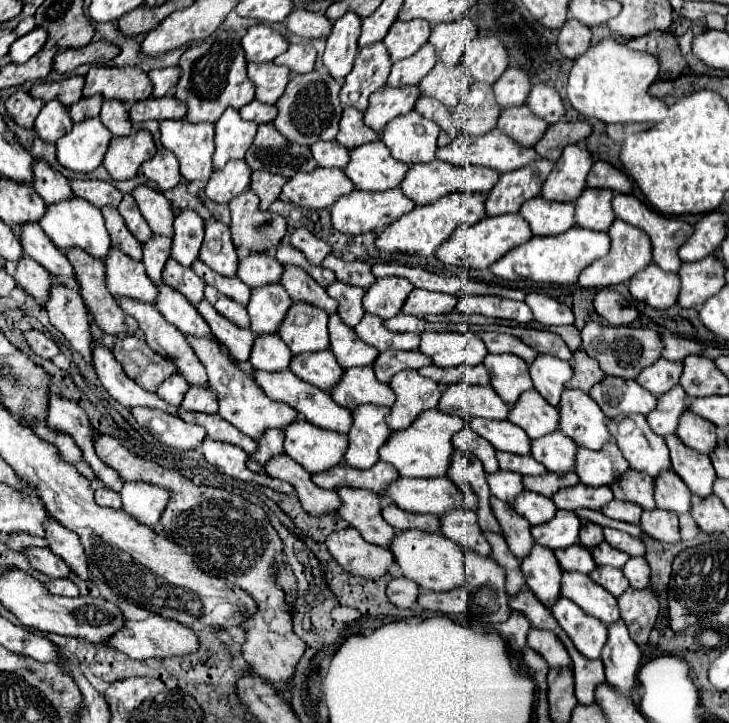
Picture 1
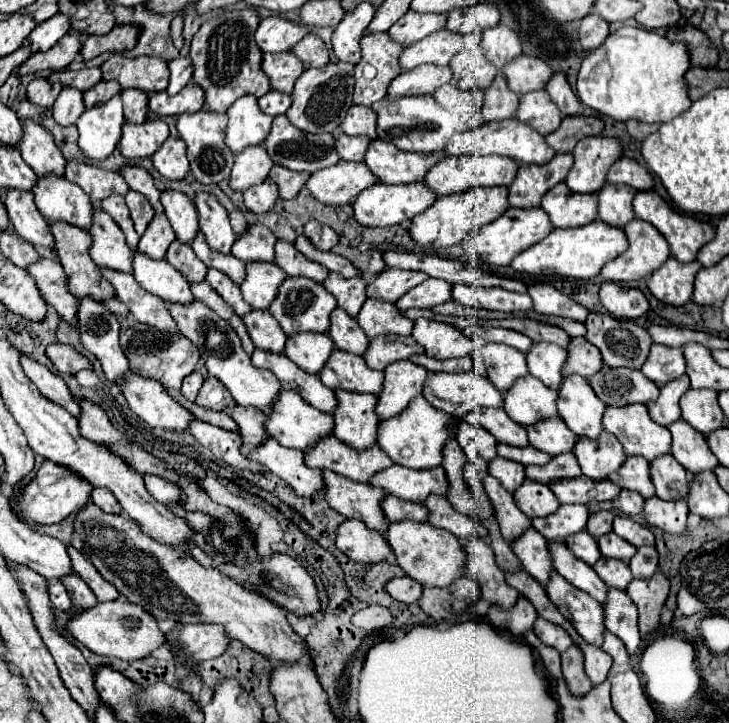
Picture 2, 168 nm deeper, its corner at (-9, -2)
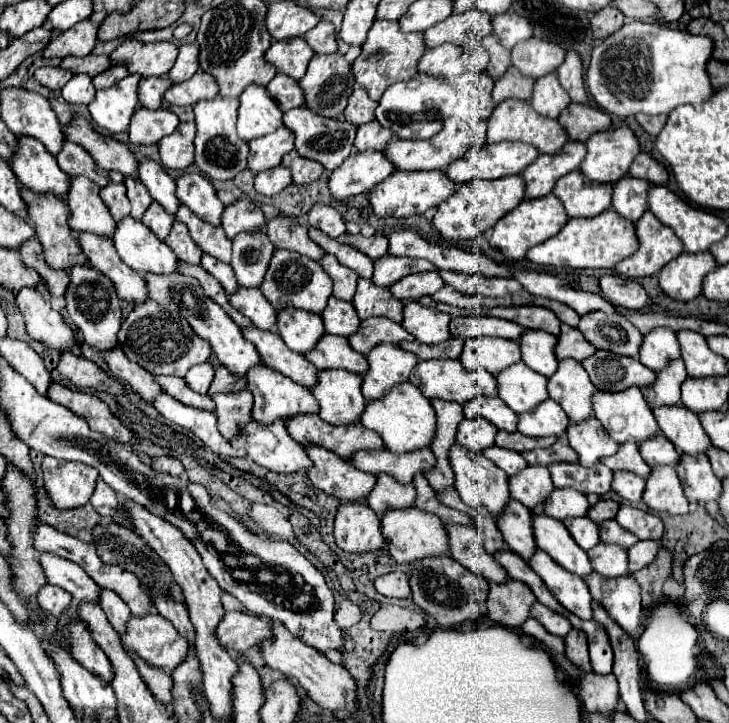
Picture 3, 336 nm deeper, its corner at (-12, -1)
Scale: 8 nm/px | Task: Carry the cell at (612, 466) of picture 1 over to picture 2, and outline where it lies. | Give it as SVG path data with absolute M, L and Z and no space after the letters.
M603 431L597 441L581 437L573 453L581 465L583 475L593 481L609 479L609 475L619 471L627 459L621 443L607 431Z

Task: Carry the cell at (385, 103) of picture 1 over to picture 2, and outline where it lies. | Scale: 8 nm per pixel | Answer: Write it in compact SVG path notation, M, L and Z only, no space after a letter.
M421 65L413 71L405 71L395 77L389 85L387 99L399 99L403 95L431 95L437 87L449 83L451 69L449 67L435 67L435 65Z

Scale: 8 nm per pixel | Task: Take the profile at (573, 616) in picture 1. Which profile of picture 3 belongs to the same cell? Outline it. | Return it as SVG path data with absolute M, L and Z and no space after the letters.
M536 548L536 554L532 556L532 562L528 564L544 580L548 590L556 596L556 600L566 610L570 610L582 620L592 618L592 608L590 608L592 596L582 578L576 578L576 574L564 570L558 562L548 558L544 550L538 550L538 548Z

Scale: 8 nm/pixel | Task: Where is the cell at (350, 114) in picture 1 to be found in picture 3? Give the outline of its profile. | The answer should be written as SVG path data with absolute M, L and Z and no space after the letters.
M354 88L354 94L348 100L344 116L348 122L360 126L360 124L366 124L374 118L376 106L378 106L378 102L374 102L364 88Z

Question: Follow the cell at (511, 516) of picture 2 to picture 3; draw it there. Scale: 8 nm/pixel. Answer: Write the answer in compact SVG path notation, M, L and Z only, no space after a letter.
M458 442L450 449L449 460L454 472L454 488L466 504L472 506L472 482L476 482L476 490L484 508L494 516L502 512L510 496L508 476L504 470L494 466L494 462L488 462L484 454L472 454L470 450L464 450L464 446Z

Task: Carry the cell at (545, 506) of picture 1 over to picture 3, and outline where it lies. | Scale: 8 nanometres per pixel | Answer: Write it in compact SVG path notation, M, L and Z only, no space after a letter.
M526 466L520 474L508 478L512 488L512 498L522 502L526 508L534 508L538 502L544 502L552 492L550 472L544 466Z

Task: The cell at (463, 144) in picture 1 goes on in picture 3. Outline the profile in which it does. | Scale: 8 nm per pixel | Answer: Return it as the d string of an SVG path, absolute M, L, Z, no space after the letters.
M508 98L496 106L496 110L492 112L492 116L488 120L488 144L496 144L496 142L504 142L504 140L512 140L512 142L520 140L520 142L536 146L542 154L556 154L566 144L568 134L564 134L564 128L560 128L558 120L536 114L536 110L532 110L530 102L520 102L520 100Z

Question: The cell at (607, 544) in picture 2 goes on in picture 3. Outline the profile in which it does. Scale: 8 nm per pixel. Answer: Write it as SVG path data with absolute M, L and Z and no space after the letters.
M616 520L600 524L600 540L610 542L610 544L618 544L622 548L630 548L638 542L638 538L628 534L628 530L624 530Z

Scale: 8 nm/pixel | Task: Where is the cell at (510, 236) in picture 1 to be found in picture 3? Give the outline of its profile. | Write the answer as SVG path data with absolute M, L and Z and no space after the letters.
M548 194L546 198L538 198L538 200L522 200L512 212L508 212L504 218L496 222L492 230L490 246L502 250L512 260L522 260L532 246L552 238L556 232L560 232L560 228L564 228L566 222L568 216L564 214L564 206L560 206L560 200L554 194Z

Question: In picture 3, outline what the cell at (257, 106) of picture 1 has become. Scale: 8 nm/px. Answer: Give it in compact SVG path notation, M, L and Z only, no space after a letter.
M276 74L266 88L270 90L270 96L278 102L280 110L304 106L304 90L300 90L300 84L286 74Z

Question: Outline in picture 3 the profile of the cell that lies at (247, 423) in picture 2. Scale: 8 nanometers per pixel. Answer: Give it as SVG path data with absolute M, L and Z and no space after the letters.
M238 390L236 394L214 394L216 424L224 438L234 438L236 432L252 418L252 394L250 390Z

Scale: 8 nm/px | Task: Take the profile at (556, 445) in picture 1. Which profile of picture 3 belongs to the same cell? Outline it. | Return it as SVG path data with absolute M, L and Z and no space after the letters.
M550 398L540 406L536 406L536 410L518 416L518 432L526 436L536 436L536 438L552 436L552 434L562 436L568 424L570 420L566 412Z

